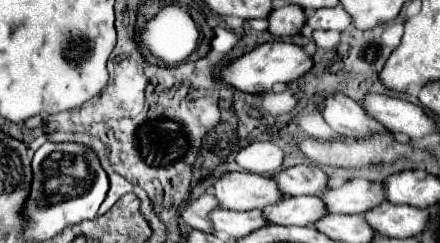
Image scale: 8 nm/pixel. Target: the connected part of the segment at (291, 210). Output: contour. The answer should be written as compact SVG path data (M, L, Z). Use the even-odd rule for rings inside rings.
M284 196L274 206L264 206L262 216L272 224L310 226L326 214L326 206L316 196Z

